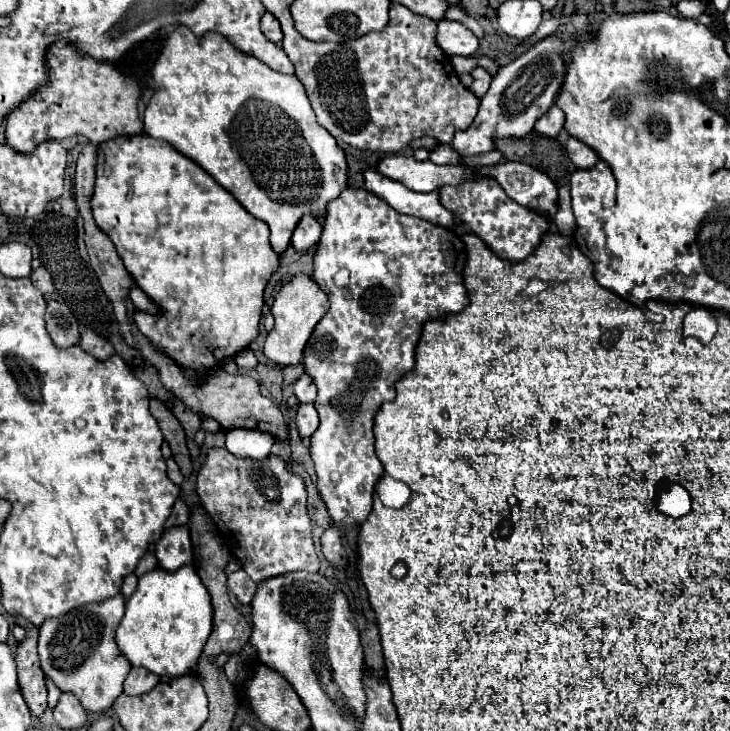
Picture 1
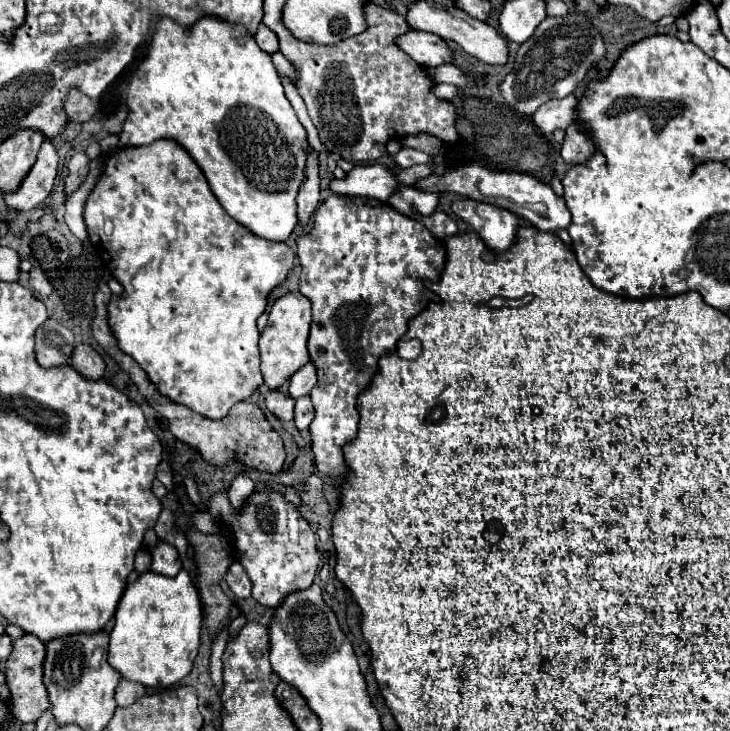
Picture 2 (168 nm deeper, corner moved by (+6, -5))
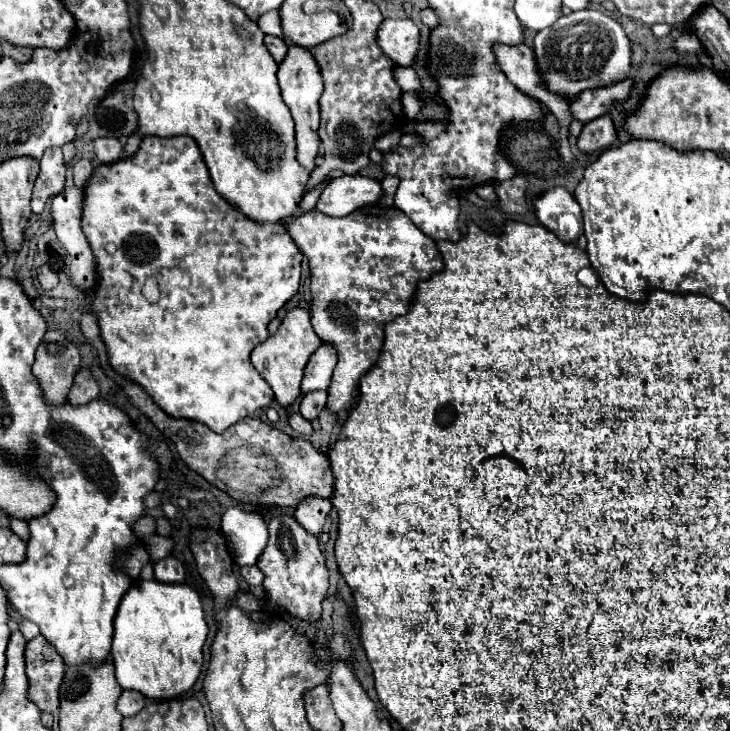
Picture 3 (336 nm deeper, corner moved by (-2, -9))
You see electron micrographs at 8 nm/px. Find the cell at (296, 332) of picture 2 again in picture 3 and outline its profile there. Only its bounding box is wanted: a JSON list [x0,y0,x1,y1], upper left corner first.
[252,308,322,408]

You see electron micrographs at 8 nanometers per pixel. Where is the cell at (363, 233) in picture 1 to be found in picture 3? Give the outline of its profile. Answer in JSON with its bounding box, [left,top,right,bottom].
[280,206,444,414]

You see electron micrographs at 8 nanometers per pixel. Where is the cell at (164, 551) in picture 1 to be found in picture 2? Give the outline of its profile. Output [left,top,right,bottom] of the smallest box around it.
[150,542,182,576]

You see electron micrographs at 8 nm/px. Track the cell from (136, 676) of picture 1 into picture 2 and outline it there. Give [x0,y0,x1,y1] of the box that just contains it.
[116,680,146,706]

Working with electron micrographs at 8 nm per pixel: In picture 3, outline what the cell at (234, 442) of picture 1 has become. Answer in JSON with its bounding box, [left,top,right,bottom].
[222,508,268,566]

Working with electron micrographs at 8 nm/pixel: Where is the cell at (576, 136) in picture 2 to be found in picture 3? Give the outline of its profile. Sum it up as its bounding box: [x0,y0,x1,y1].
[578,116,618,152]

